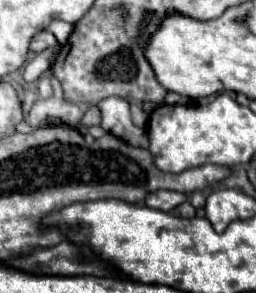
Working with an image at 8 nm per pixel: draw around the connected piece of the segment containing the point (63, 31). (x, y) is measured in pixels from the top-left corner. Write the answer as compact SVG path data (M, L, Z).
M55 20L55 22L51 22L51 24L47 26L47 30L57 38L59 44L65 44L67 38L69 38L69 34L71 34L71 30L73 30L73 26L67 24L67 22L59 22L59 20Z

